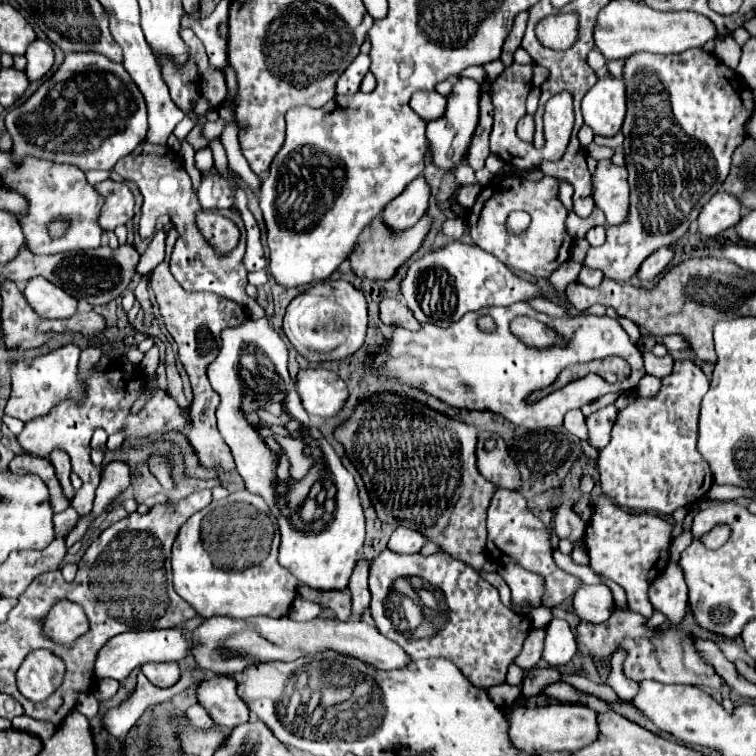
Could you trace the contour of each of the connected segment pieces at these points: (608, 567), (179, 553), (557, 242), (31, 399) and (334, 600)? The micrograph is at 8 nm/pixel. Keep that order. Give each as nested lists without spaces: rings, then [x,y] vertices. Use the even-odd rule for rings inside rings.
[[[604,494],[592,496],[590,504],[592,504],[594,514],[588,520],[586,536],[584,536],[588,554],[590,554],[590,568],[596,574],[606,574],[614,582],[618,582],[628,594],[630,610],[640,612],[650,618],[654,608],[648,600],[648,588],[650,588],[652,580],[656,576],[660,576],[664,572],[664,568],[668,566],[668,560],[670,560],[668,548],[670,548],[672,526],[658,514],[628,512],[620,506],[616,508],[616,504],[612,504],[612,500],[608,500],[608,496],[604,496]],[[630,576],[632,576],[632,580],[630,580]],[[628,584],[630,584],[634,596],[630,596]]]
[[[242,492],[242,494],[230,494],[224,500],[212,500],[204,510],[196,512],[182,526],[172,546],[174,590],[202,618],[218,614],[228,614],[234,618],[252,618],[252,616],[282,618],[290,612],[290,606],[296,598],[298,580],[278,564],[278,546],[280,546],[278,522],[260,498]]]
[[[498,176],[490,186],[482,190],[476,204],[468,210],[470,236],[478,248],[494,254],[510,268],[528,272],[534,278],[548,278],[562,262],[570,258],[572,236],[568,236],[564,220],[568,210],[558,200],[558,180],[544,176],[540,182],[532,182],[522,176]],[[514,210],[524,210],[532,216],[530,228],[522,234],[510,234],[506,230],[506,218]]]
[[[64,344],[56,350],[50,350],[44,356],[30,358],[30,360],[18,358],[10,362],[12,394],[8,398],[4,414],[28,422],[36,416],[48,414],[48,410],[56,406],[60,400],[81,400],[85,395],[86,387],[78,376],[78,358],[80,358],[80,348],[76,344]]]
[[[300,586],[298,594],[304,600],[312,600],[312,602],[318,602],[318,604],[334,610],[338,620],[348,620],[348,616],[350,616],[350,594],[348,592],[314,590],[314,588],[308,588],[308,586]]]

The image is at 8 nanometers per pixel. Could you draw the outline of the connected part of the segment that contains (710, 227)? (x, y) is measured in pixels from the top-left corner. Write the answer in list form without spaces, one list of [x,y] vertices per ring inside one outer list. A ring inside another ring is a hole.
[[[718,190],[712,200],[702,208],[698,216],[698,232],[702,236],[716,236],[732,226],[736,226],[742,218],[742,204],[736,200],[736,196]]]

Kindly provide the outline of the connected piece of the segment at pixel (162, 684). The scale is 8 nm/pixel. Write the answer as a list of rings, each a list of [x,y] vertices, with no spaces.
[[[162,662],[162,664],[144,664],[144,676],[158,688],[170,688],[180,680],[180,668],[176,662]]]

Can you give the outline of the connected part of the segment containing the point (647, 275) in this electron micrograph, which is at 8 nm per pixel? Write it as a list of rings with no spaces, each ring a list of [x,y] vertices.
[[[670,246],[656,250],[652,256],[648,256],[648,258],[642,262],[642,266],[640,266],[640,270],[636,272],[636,276],[638,276],[640,280],[652,282],[656,276],[660,276],[660,274],[666,270],[666,266],[670,264],[672,256],[674,256],[674,252],[672,252]]]

